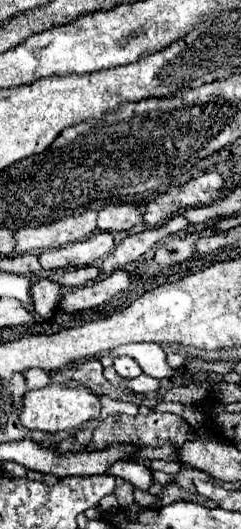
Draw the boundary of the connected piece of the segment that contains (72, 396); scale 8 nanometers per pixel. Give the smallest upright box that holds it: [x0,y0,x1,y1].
[20,384,100,432]

